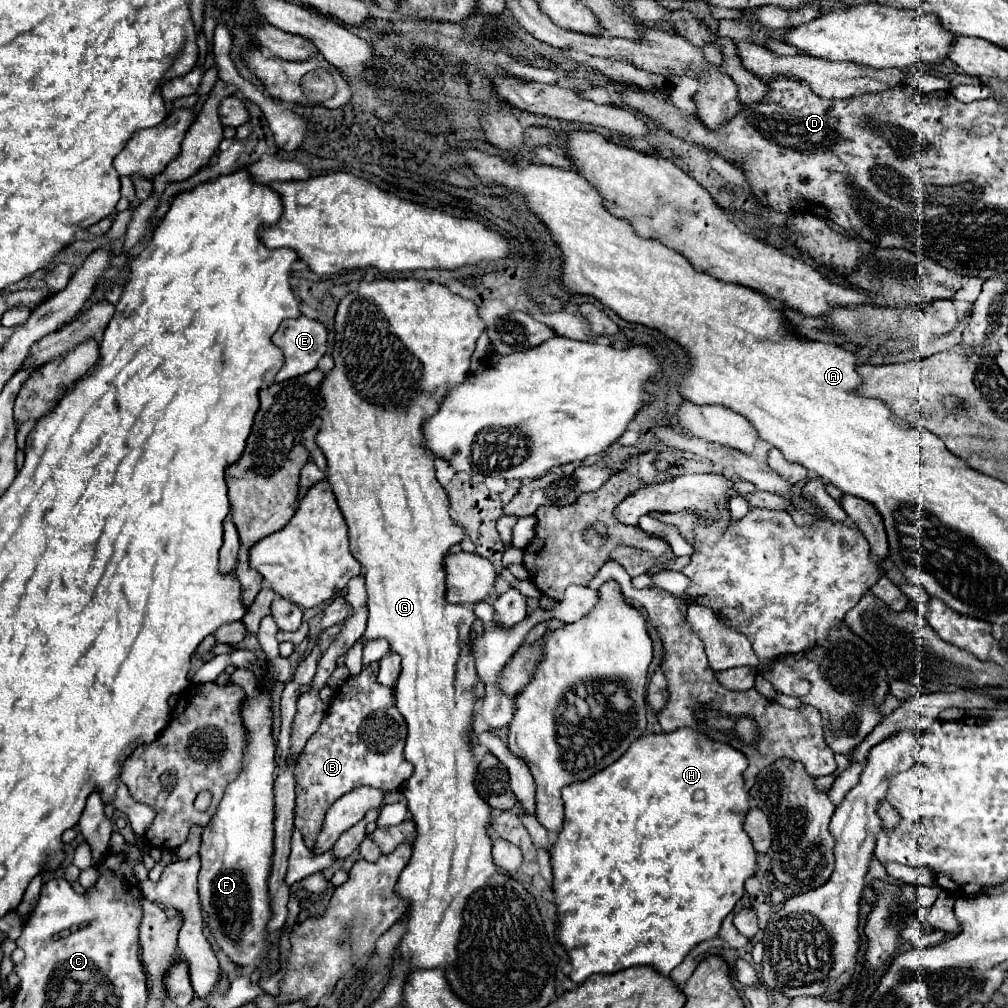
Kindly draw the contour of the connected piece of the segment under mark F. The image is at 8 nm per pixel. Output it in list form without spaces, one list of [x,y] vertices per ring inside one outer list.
[[[264,686],[242,704],[246,728],[244,764],[240,776],[228,784],[216,814],[202,834],[202,870],[198,876],[200,902],[210,916],[216,944],[234,964],[264,966],[266,924],[270,920],[268,876],[274,850],[274,776],[276,742],[272,738],[272,692]]]

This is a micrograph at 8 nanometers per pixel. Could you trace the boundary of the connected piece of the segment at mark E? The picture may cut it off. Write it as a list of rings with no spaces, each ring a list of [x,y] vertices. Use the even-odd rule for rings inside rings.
[[[306,316],[290,318],[280,324],[272,342],[278,344],[286,358],[282,370],[276,374],[276,382],[282,382],[316,368],[326,352],[326,328]]]

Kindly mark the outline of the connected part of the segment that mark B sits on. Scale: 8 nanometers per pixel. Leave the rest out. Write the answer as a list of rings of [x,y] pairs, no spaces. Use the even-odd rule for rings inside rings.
[[[378,662],[362,668],[358,676],[350,676],[336,696],[294,766],[296,808],[294,826],[302,832],[304,844],[312,848],[322,828],[326,810],[356,786],[372,786],[378,790],[400,790],[412,776],[412,764],[404,758],[406,722],[396,708],[390,688],[378,684]]]

